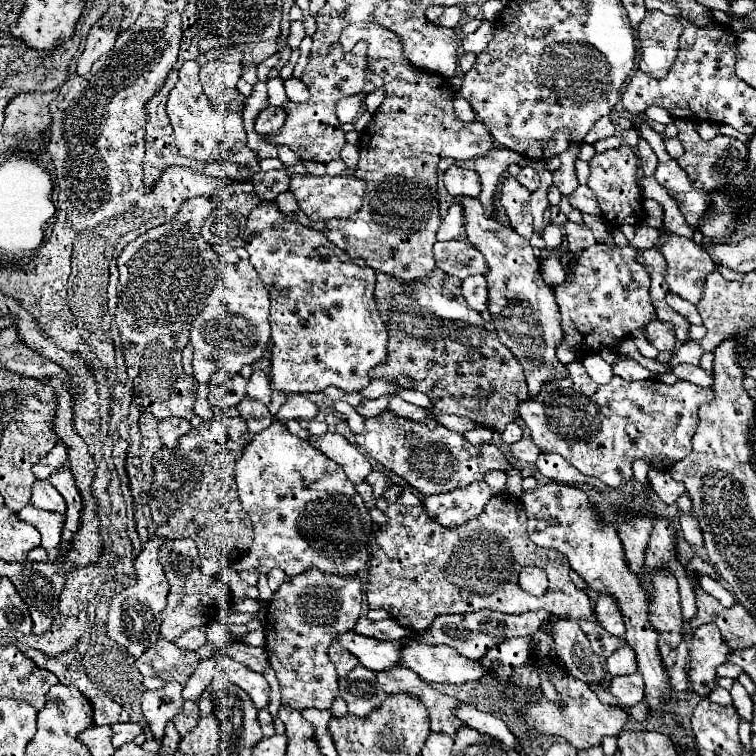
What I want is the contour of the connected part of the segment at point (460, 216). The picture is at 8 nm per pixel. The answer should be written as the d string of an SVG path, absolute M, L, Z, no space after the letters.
M453 202L449 214L443 218L441 228L437 230L437 240L457 240L461 238L464 225L464 211L459 202Z

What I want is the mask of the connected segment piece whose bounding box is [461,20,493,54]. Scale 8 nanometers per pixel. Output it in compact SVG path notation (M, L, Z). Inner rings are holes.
M485 20L485 28L479 28L479 30L471 32L471 34L467 34L461 44L463 44L463 50L465 52L479 54L479 52L483 52L483 48L487 46L487 42L491 38L493 38L493 22L487 22Z

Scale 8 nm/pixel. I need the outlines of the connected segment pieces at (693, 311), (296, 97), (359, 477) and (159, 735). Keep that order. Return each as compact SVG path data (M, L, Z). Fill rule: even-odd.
M669 292L669 294L667 294L667 304L669 304L675 312L679 312L681 316L685 316L691 324L703 324L703 322L701 322L701 314L697 312L697 308L695 308L693 304L689 304L687 300L679 298L677 294Z
M299 78L285 80L285 90L287 90L287 96L289 96L291 102L303 104L303 102L309 100L309 90L307 90L307 86Z
M321 434L321 436L309 436L307 438L311 446L327 454L331 460L339 462L345 468L345 474L351 478L353 484L359 484L365 480L365 476L371 472L369 460L341 434Z
M167 682L161 690L147 690L143 694L143 714L157 742L165 736L165 726L183 710L183 686L177 682Z

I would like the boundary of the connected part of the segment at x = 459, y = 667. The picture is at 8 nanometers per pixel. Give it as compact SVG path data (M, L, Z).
M407 640L403 646L403 666L417 672L425 682L439 684L465 684L487 674L481 662L461 656L451 646L429 646L417 640Z

